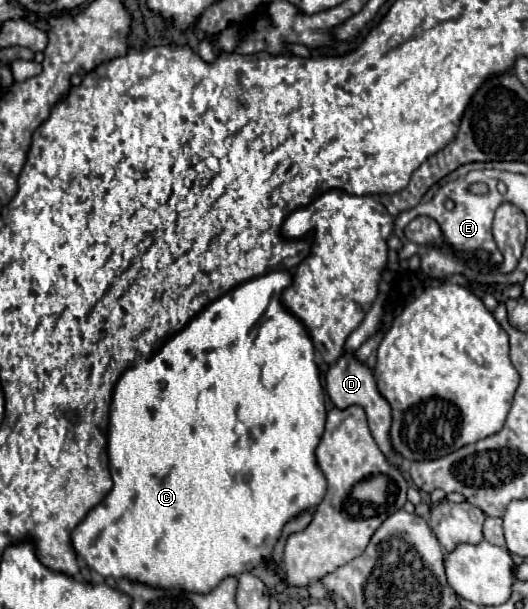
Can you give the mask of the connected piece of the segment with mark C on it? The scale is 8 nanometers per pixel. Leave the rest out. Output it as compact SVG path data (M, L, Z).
M273 271L265 277L237 285L237 289L225 293L217 301L209 303L201 313L197 313L197 317L193 317L193 321L189 321L189 325L181 333L171 337L151 359L129 367L117 381L111 401L107 445L113 489L97 507L87 513L87 517L71 533L71 541L77 553L87 561L91 569L95 569L105 579L133 577L133 581L145 581L147 585L165 585L189 589L193 593L209 593L209 589L217 587L217 581L239 575L243 571L251 571L253 567L261 565L271 555L283 525L307 507L315 507L321 503L327 481L317 465L315 449L325 429L327 411L323 401L323 387L319 381L319 369L315 363L313 341L307 335L305 325L281 303L281 293L291 285L291 281L293 275L289 271Z

